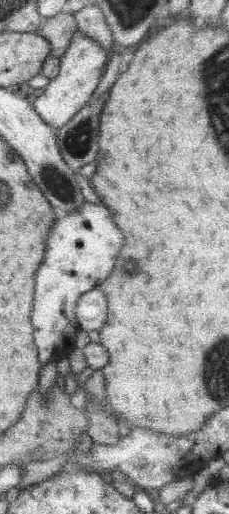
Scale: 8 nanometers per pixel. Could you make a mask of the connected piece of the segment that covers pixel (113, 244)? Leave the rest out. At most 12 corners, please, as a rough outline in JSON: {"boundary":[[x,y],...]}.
{"boundary":[[102,203],[56,211],[36,271],[42,366],[75,349],[78,299],[124,235]]}

